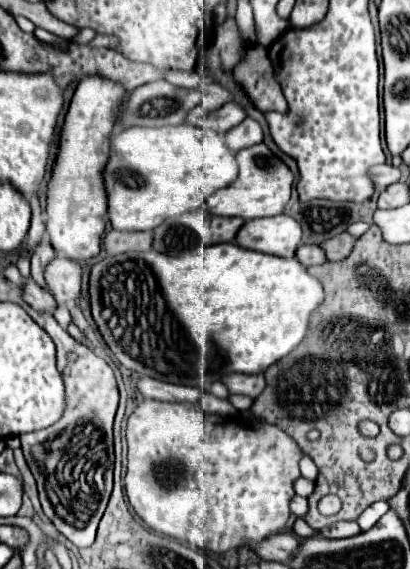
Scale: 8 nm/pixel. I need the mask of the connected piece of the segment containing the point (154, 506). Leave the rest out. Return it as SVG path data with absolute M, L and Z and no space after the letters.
M146 399L142 401L134 413L128 417L128 427L126 427L126 439L128 439L128 473L126 473L126 493L130 499L130 505L134 507L134 511L138 513L138 517L156 533L174 537L182 543L188 543L192 547L198 549L206 549L206 551L214 551L214 553L224 553L232 547L242 547L248 541L260 541L262 537L270 535L270 533L278 533L290 515L290 499L294 497L294 487L292 483L300 477L300 469L298 469L298 459L302 455L300 447L296 445L296 441L282 433L278 427L274 425L266 425L260 423L260 429L254 431L252 427L240 425L232 419L220 417L220 415L208 415L202 409L196 409L194 403L164 403L164 401L154 401L154 399Z

